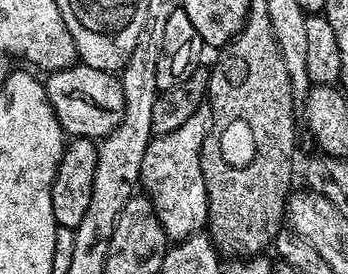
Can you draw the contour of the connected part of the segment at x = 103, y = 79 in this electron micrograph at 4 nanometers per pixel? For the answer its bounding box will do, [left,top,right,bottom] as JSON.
[45,63,125,139]

